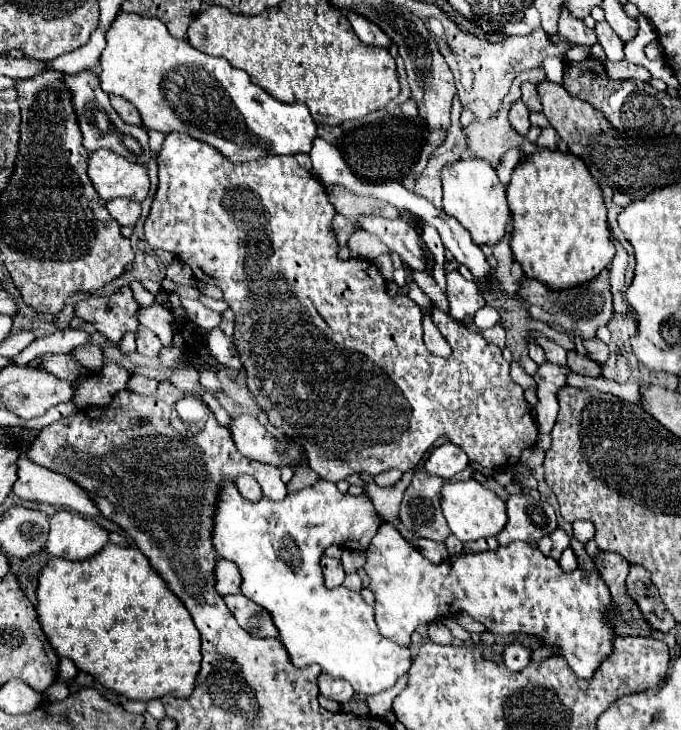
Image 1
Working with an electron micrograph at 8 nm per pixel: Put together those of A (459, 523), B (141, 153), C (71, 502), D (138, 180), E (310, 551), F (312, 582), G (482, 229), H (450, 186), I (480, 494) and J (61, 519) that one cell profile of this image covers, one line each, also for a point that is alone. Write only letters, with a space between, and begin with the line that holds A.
A I
B
C
D
E F
G H
J

